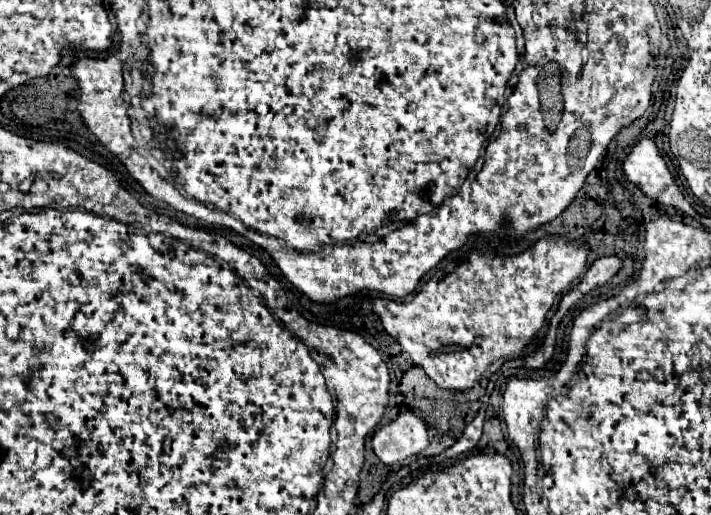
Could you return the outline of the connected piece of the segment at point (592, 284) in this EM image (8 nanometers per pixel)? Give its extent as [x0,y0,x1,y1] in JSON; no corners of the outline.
[578,257,622,293]

